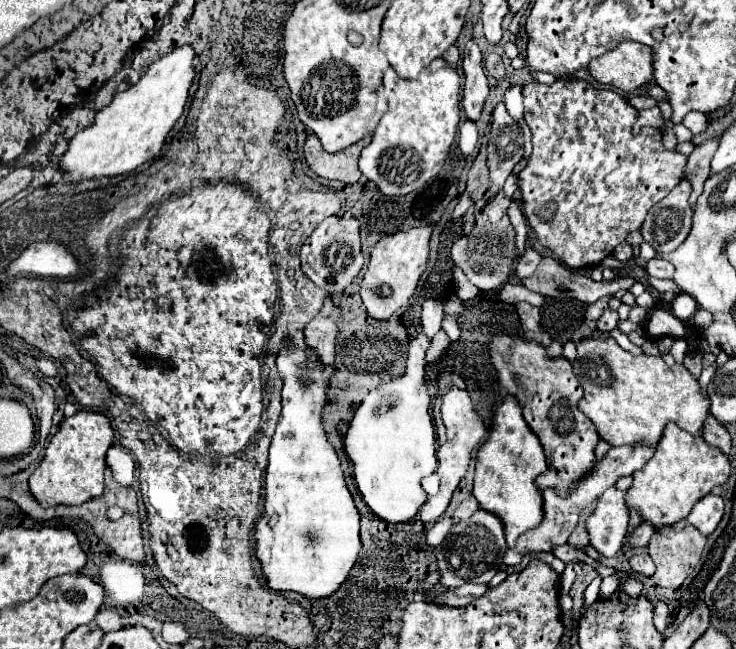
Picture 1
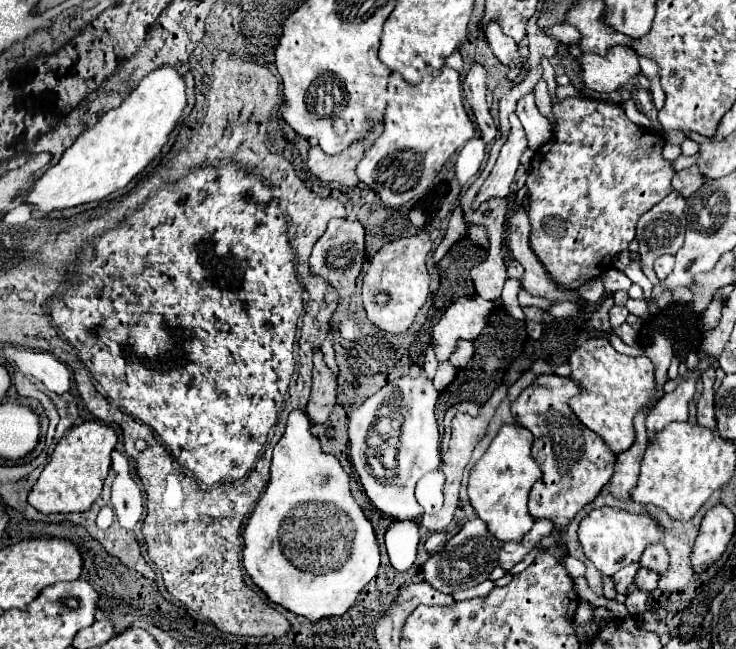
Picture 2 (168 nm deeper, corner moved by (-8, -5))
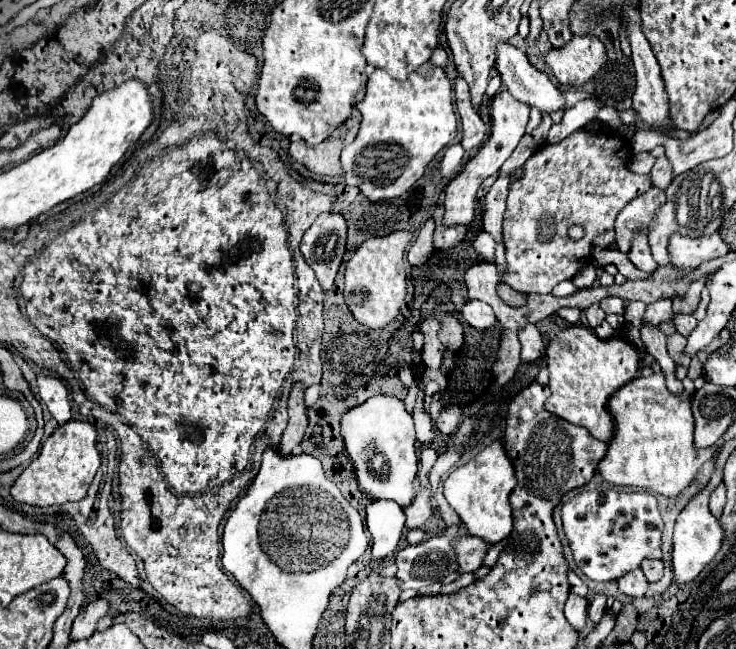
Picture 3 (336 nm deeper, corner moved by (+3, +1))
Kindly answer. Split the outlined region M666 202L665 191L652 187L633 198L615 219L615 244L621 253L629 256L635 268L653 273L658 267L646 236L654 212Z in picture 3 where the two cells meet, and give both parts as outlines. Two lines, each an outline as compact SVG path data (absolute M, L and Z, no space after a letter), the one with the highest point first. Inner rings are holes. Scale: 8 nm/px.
M652 187L623 207L623 210L617 215L614 225L615 244L621 253L628 254L634 232L640 230L646 233L650 221L653 221L654 212L664 202L666 202L665 191Z
M634 232L633 239L631 239L631 245L628 254L629 260L635 265L635 268L646 272L653 273L658 267L655 262L652 253L650 252L649 241L646 233Z

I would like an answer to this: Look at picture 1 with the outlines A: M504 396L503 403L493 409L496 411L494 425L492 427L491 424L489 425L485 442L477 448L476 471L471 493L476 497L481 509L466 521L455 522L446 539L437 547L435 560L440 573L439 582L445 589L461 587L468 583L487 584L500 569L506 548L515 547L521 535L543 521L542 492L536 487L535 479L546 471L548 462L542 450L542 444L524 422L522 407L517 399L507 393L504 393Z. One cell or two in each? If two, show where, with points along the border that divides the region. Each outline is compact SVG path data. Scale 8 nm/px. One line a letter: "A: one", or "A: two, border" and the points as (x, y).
A: two, border (481, 509), (494, 513), (501, 520), (504, 540), (508, 546)

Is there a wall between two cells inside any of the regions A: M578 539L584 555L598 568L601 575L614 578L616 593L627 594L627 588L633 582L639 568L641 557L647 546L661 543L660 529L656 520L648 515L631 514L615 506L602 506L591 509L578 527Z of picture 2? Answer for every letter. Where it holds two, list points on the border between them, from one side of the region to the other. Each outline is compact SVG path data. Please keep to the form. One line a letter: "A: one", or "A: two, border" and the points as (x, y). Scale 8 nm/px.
A: two, border (640, 561), (634, 560), (610, 576)

